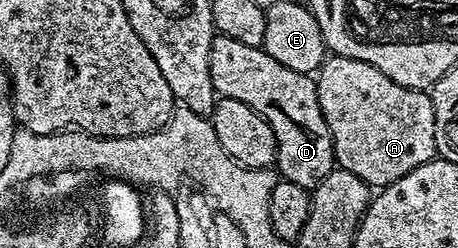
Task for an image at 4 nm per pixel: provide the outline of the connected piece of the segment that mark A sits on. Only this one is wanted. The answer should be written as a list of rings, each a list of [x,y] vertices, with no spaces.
[[[331,54],[316,72],[318,100],[328,121],[337,166],[381,189],[400,181],[436,155],[434,100],[425,90],[405,87],[364,61]]]

